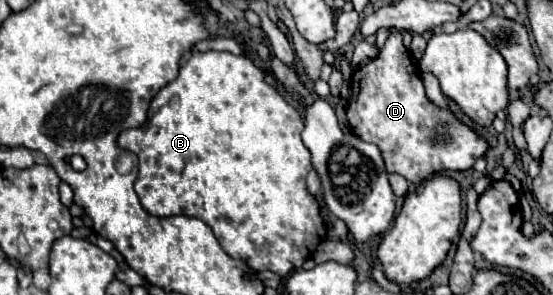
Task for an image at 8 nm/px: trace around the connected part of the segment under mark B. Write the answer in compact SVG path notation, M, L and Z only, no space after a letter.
M206 51L194 53L180 67L180 75L152 99L148 121L138 129L122 131L118 143L138 155L140 177L136 179L136 193L148 213L158 217L180 213L196 217L210 225L230 257L244 259L252 269L270 269L286 277L298 271L318 243L326 239L320 203L306 187L312 159L300 139L302 127L302 113L266 83L262 69L250 57Z

